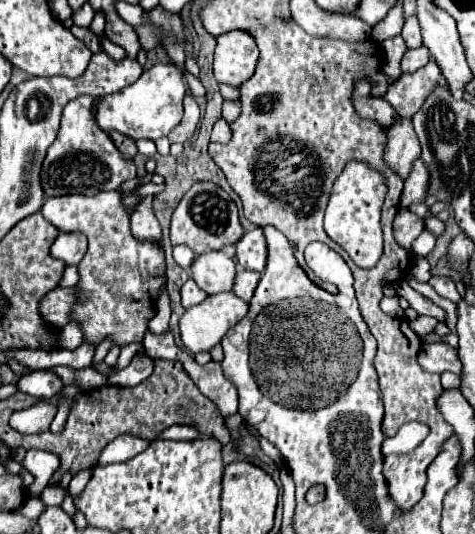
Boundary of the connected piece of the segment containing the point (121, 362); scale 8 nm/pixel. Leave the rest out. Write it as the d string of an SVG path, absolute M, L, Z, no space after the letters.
M132 343L120 349L120 355L116 364L114 365L114 372L112 375L118 373L129 365L132 358L136 355L138 350L143 346L142 343Z

